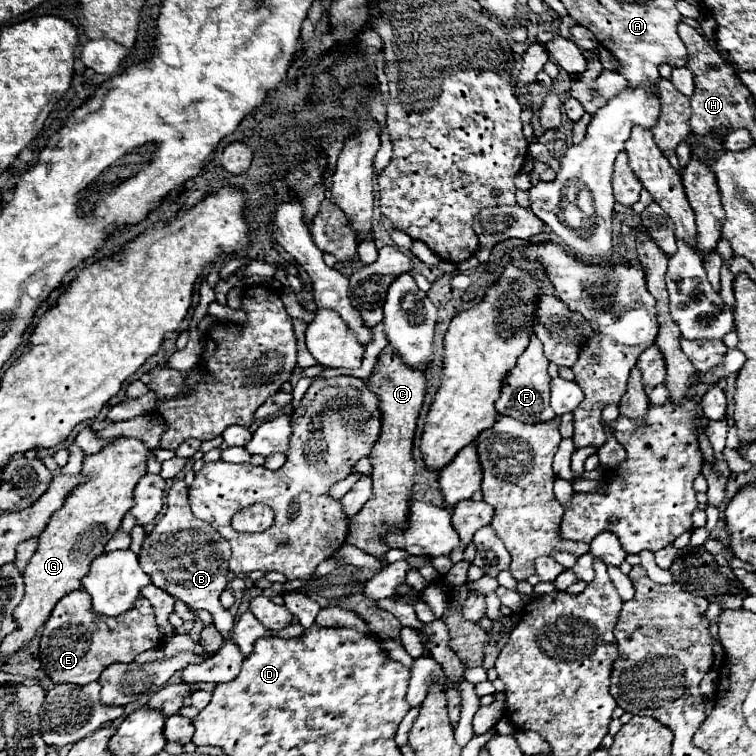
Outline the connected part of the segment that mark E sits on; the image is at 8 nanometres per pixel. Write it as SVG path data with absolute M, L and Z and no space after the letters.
M79 589L63 597L51 611L47 623L43 625L39 641L39 659L53 683L73 683L87 685L99 679L101 671L111 663L133 663L135 657L147 649L157 649L163 645L163 635L157 625L153 605L141 597L135 609L111 617L111 629L91 609L91 597L87 591Z

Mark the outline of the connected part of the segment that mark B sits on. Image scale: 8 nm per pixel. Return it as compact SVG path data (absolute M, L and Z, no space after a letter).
M177 481L167 495L167 511L157 521L153 531L143 541L143 551L139 563L151 581L171 593L175 599L187 603L191 609L207 609L213 615L213 623L219 633L229 639L233 627L233 615L219 601L221 591L227 587L227 561L231 557L231 547L215 529L193 517L187 501L187 485Z

